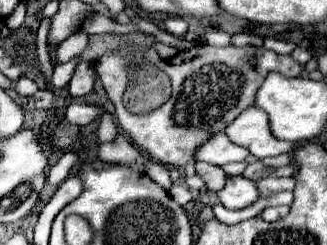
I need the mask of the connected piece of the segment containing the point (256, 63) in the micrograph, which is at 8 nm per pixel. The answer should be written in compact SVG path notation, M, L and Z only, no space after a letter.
M203 43L191 49L183 49L171 59L161 59L155 49L147 49L145 57L169 75L173 93L161 107L143 115L135 115L125 109L121 99L129 79L127 57L131 59L131 55L133 53L127 55L125 51L103 55L103 59L99 59L95 65L95 71L103 81L103 87L115 105L117 121L129 139L153 161L173 167L187 167L189 163L195 163L197 149L209 137L225 131L231 121L255 105L255 93L271 71L281 73L283 77L297 77L303 71L303 65L295 63L289 55L277 55L265 47L211 47Z

